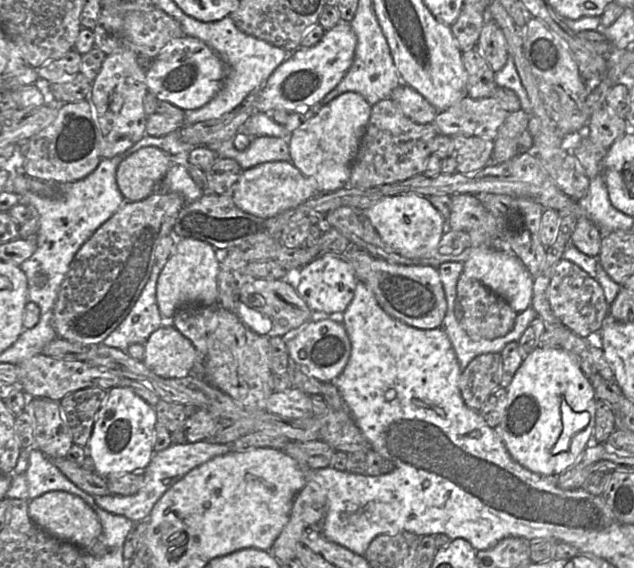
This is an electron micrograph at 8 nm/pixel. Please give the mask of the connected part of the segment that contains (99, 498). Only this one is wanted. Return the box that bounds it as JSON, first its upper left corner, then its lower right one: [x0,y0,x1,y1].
[92,441,232,523]

